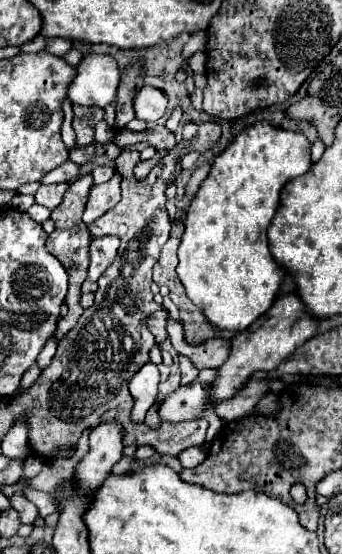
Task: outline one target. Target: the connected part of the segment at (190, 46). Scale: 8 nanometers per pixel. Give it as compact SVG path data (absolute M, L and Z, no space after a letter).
M198 31L190 35L189 40L182 50L182 56L186 62L192 55L198 51L206 50L206 43L208 41L206 31Z

